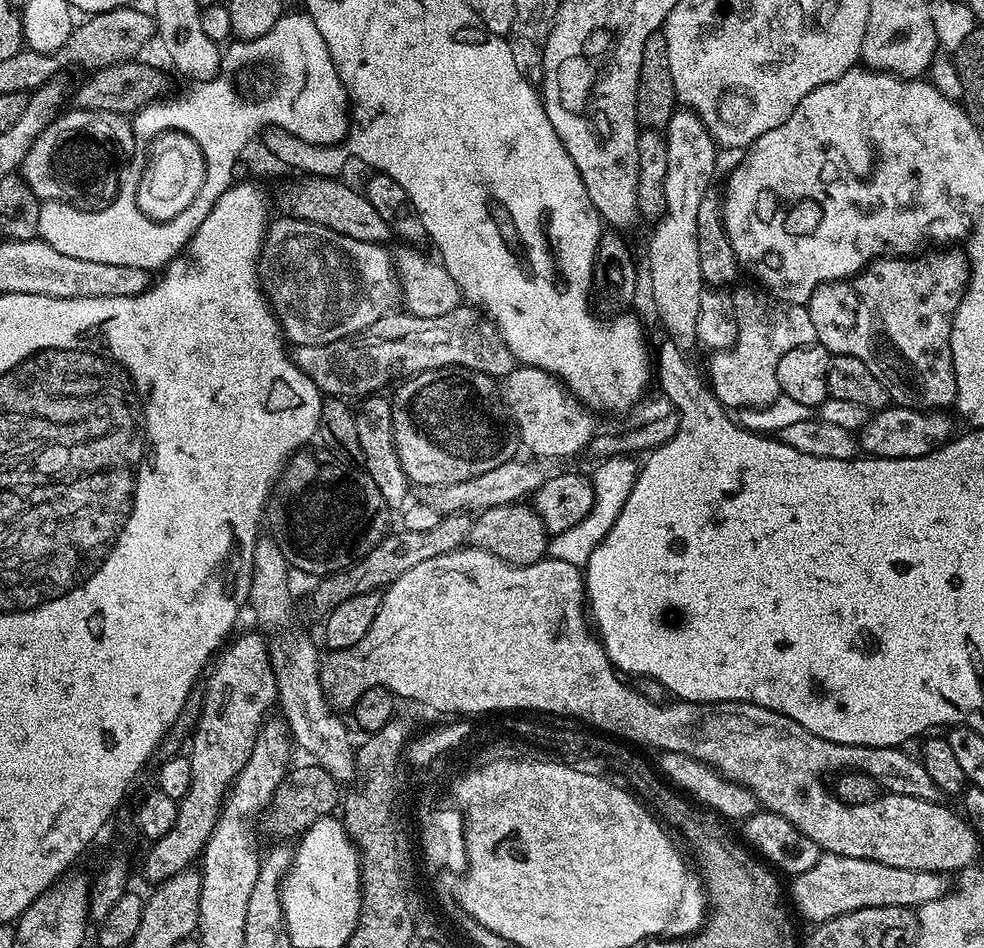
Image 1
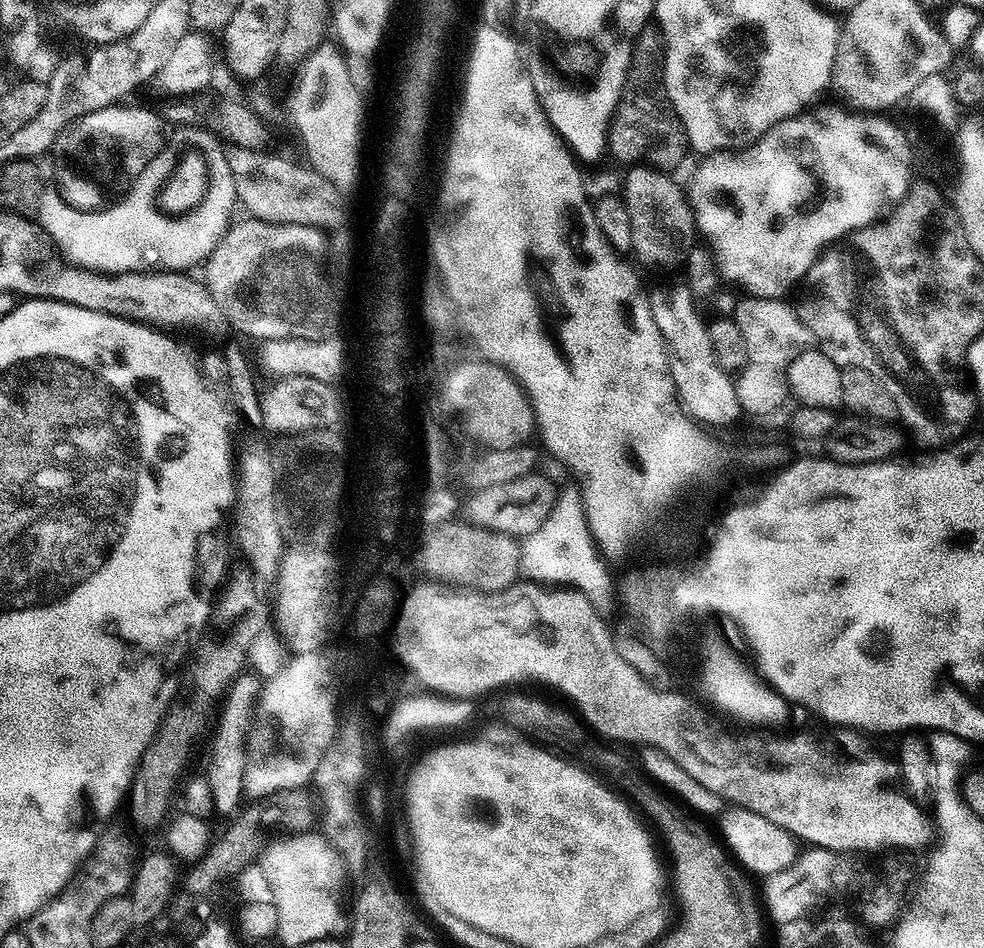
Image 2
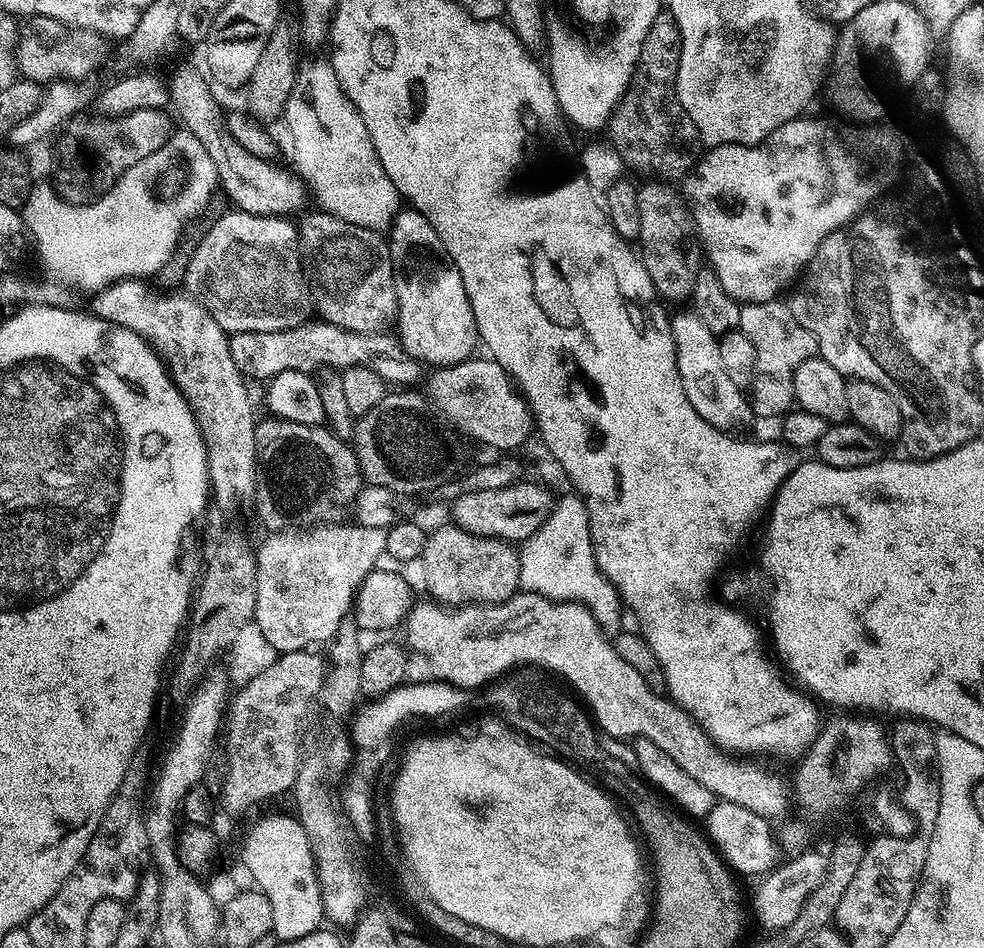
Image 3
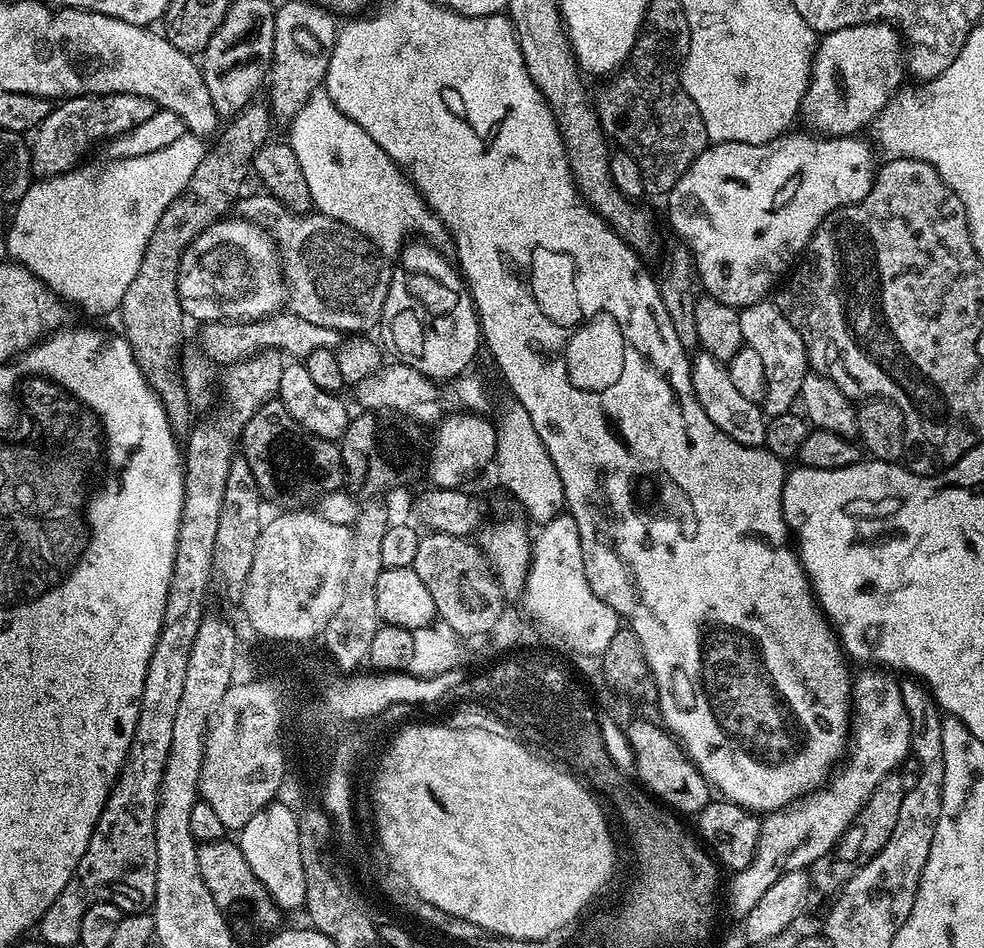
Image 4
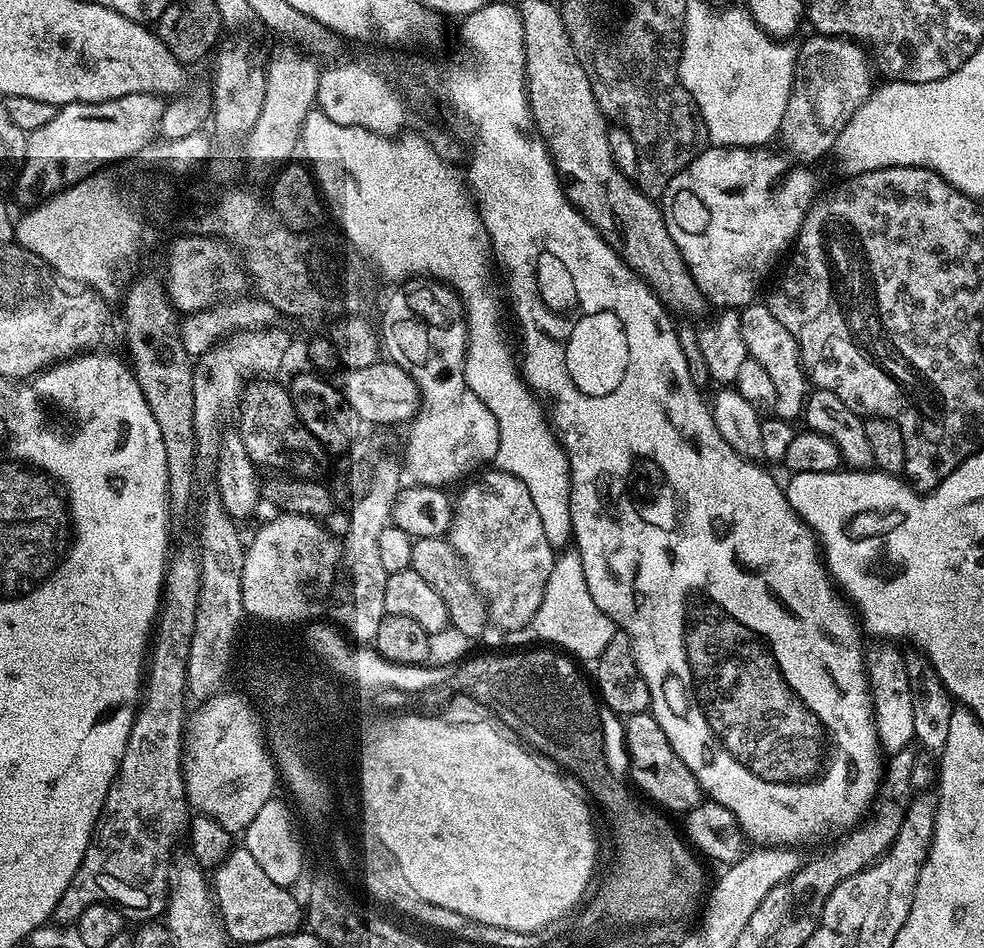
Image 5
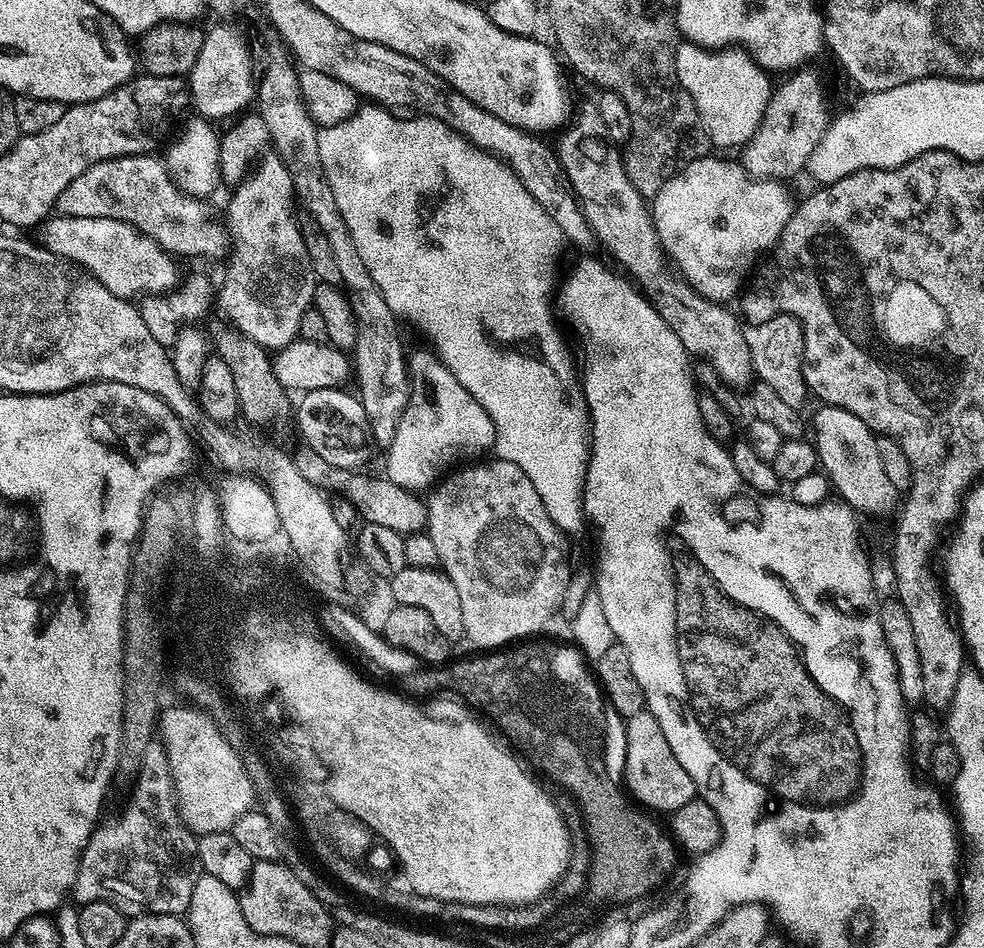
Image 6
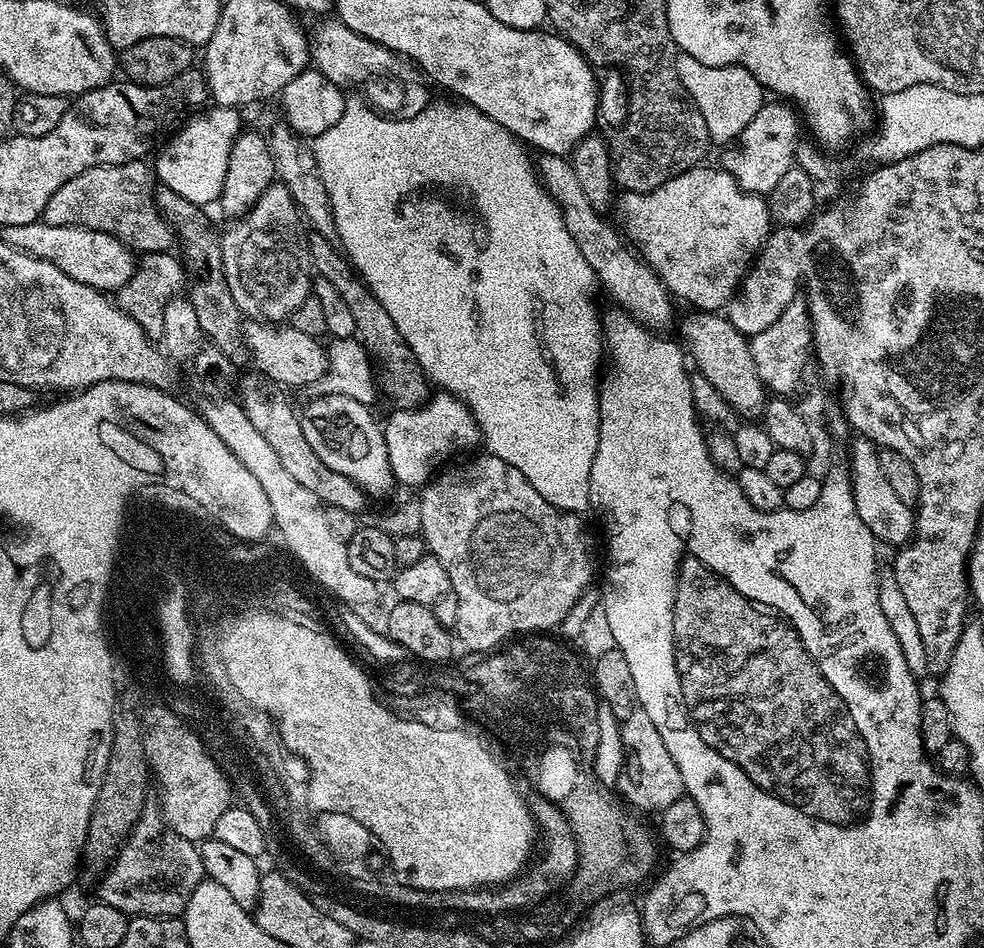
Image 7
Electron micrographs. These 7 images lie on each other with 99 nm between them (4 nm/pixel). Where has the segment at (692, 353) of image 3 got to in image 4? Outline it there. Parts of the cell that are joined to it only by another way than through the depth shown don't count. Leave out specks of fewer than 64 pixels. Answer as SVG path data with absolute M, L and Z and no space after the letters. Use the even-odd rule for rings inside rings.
M700 350L692 357L690 360L692 389L702 410L706 410L706 418L710 418L710 422L714 422L714 426L718 426L722 434L734 438L734 442L751 448L761 447L768 425L763 407L759 403L742 398L741 392L737 391L737 387L730 380L727 367L712 357L710 353ZM692 357L694 357L693 360Z

